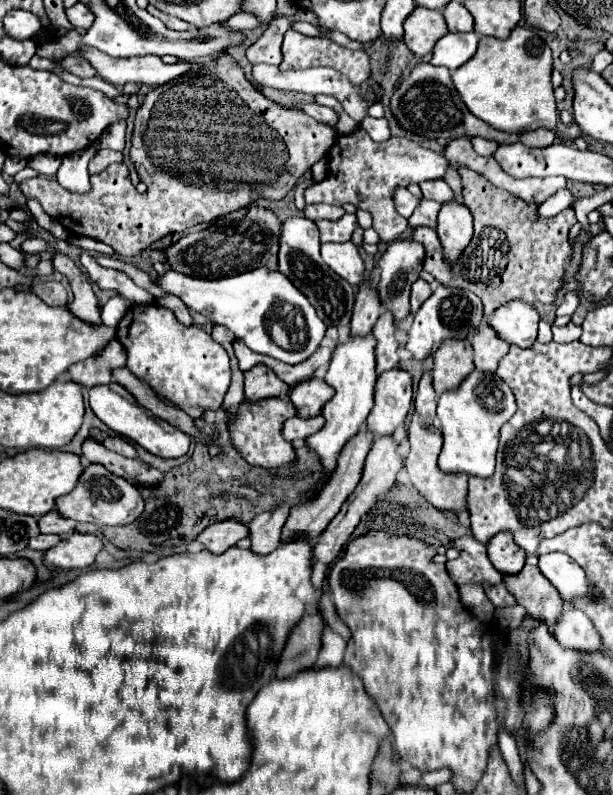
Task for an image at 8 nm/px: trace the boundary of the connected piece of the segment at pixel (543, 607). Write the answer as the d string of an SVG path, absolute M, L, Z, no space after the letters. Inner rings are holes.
M525 564L519 574L505 576L505 586L517 598L517 604L527 608L531 618L545 622L549 630L553 630L559 614L563 612L563 600L557 588L541 576L537 566Z

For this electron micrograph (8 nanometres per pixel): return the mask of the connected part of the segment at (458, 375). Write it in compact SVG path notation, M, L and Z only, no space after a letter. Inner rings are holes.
M445 340L433 358L433 388L437 394L459 388L469 372L475 370L469 340Z

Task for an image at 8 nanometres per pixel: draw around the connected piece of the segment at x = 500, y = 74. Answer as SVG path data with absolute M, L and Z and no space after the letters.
M517 26L507 40L481 36L473 60L453 70L451 78L469 112L489 126L511 134L523 134L537 128L559 134L551 68L551 48L533 28Z

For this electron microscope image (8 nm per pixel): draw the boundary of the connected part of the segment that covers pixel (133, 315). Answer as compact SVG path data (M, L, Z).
M151 302L127 310L117 326L117 340L125 346L127 368L143 378L159 396L181 406L191 418L201 418L207 408L221 408L231 382L229 356L205 330L183 326L169 308Z

